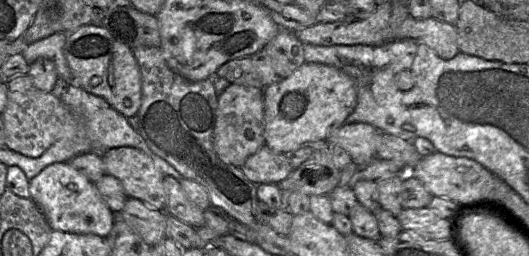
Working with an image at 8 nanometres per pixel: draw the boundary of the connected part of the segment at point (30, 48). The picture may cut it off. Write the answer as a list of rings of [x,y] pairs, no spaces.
[[[55,33],[46,38],[22,46],[22,55],[30,65],[38,58],[53,61],[58,77],[70,85],[78,85],[64,55],[66,33]]]

